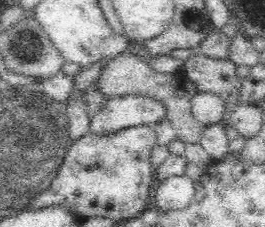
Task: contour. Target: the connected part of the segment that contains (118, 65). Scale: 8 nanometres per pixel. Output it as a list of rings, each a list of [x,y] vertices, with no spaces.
[[[123,54],[109,59],[95,84],[105,93],[105,100],[117,96],[151,96],[165,105],[165,118],[173,125],[176,138],[185,144],[199,143],[205,124],[194,119],[191,112],[191,98],[198,93],[197,83],[187,77],[183,69],[173,74],[159,73],[140,55]]]

